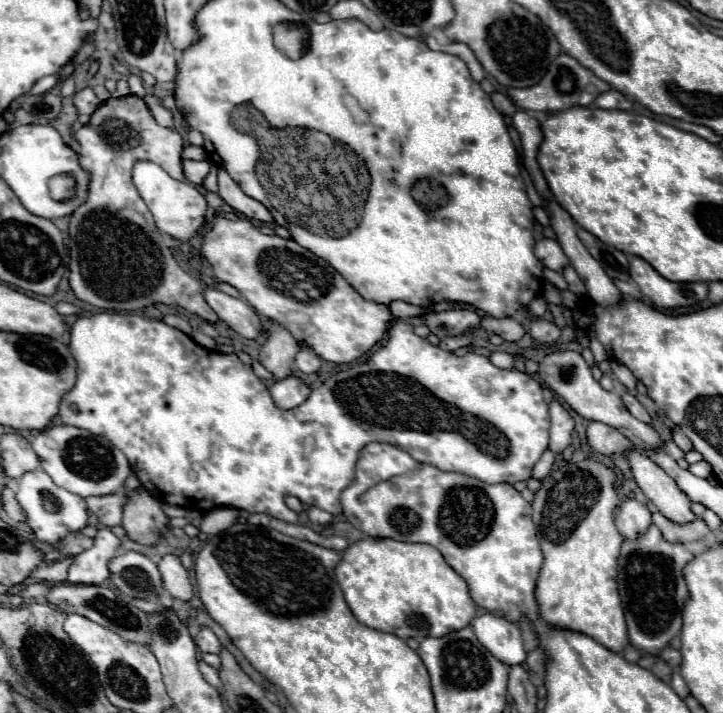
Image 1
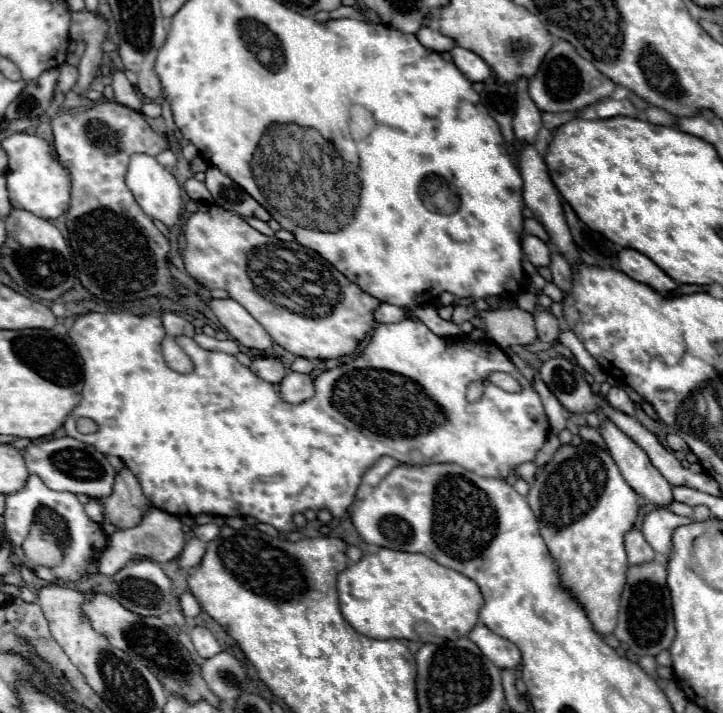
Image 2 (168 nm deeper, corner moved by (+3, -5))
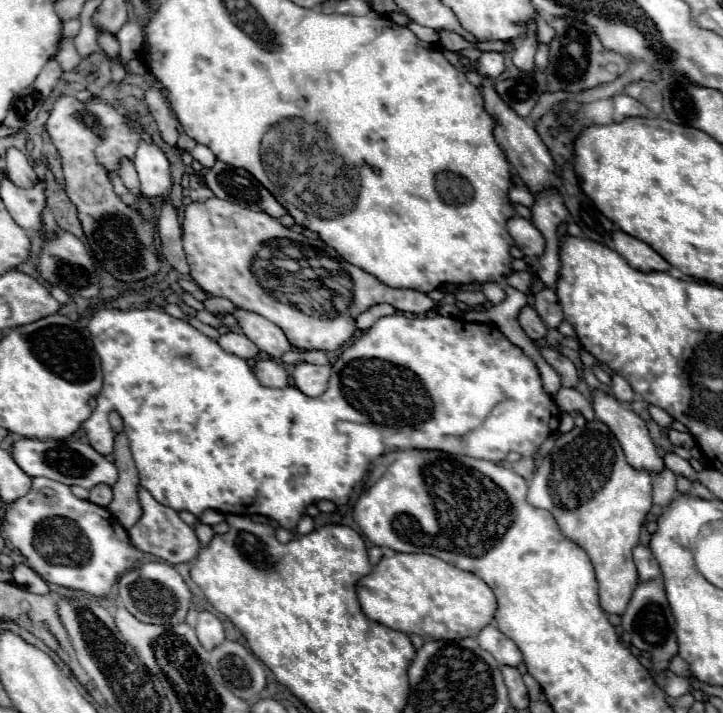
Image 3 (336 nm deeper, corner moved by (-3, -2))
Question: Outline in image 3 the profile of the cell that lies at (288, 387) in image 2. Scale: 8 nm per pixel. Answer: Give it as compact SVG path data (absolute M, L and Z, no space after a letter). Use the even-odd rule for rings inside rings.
M306 362L296 364L296 368L292 372L296 388L312 398L320 396L326 390L328 376L330 376L330 366L314 366L314 364L306 364Z

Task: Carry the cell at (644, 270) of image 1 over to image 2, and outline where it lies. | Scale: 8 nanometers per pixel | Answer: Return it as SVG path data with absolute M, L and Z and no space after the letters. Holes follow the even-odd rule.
M626 247L618 253L618 269L622 269L634 281L646 283L660 293L670 293L678 287L676 281L670 279L652 259L648 259L644 253L636 249Z

